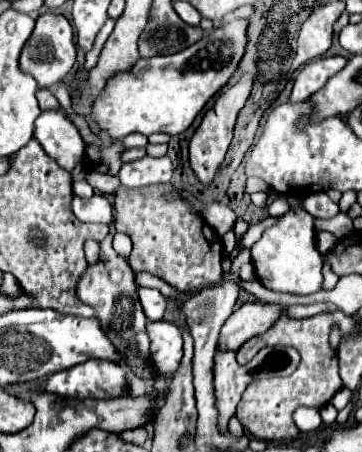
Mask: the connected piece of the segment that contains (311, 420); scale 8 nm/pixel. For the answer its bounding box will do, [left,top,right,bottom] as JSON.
[294,406,322,432]

